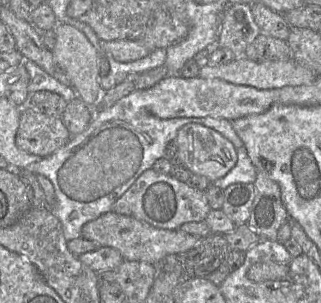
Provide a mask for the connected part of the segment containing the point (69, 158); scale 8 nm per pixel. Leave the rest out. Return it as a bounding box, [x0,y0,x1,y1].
[26,90,258,241]

